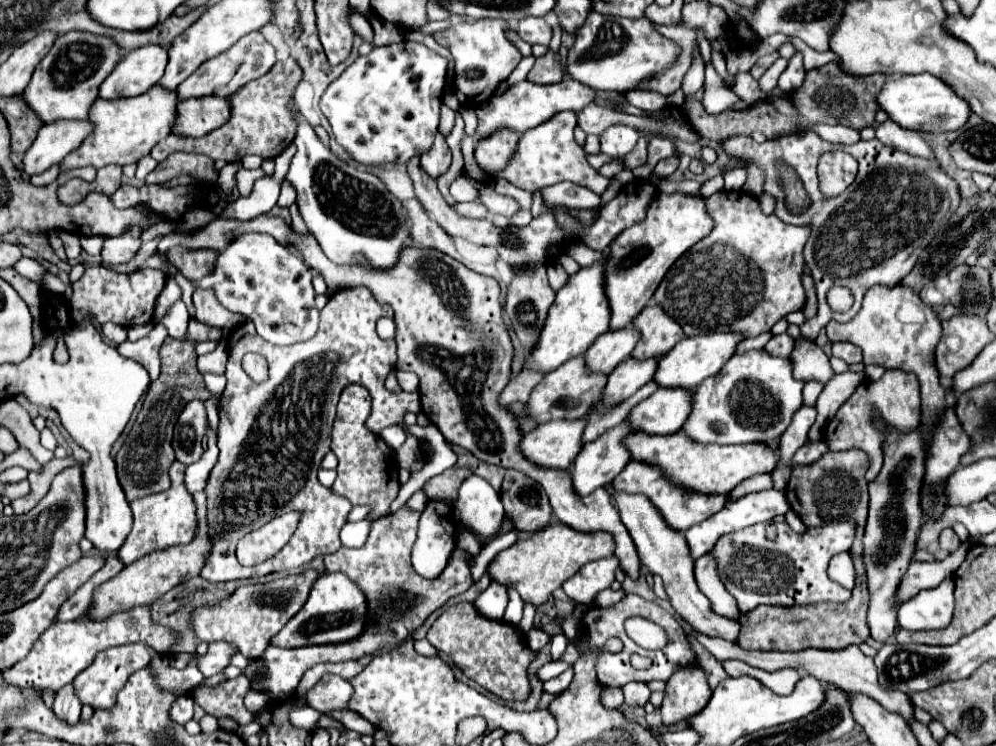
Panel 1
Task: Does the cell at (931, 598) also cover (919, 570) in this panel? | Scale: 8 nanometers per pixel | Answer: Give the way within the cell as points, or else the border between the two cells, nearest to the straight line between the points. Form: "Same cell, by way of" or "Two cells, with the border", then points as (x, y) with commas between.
Two cells, with the border (900, 603), (909, 600), (909, 598), (914, 597), (914, 595), (921, 593), (923, 590), (938, 587), (944, 579), (953, 578)

